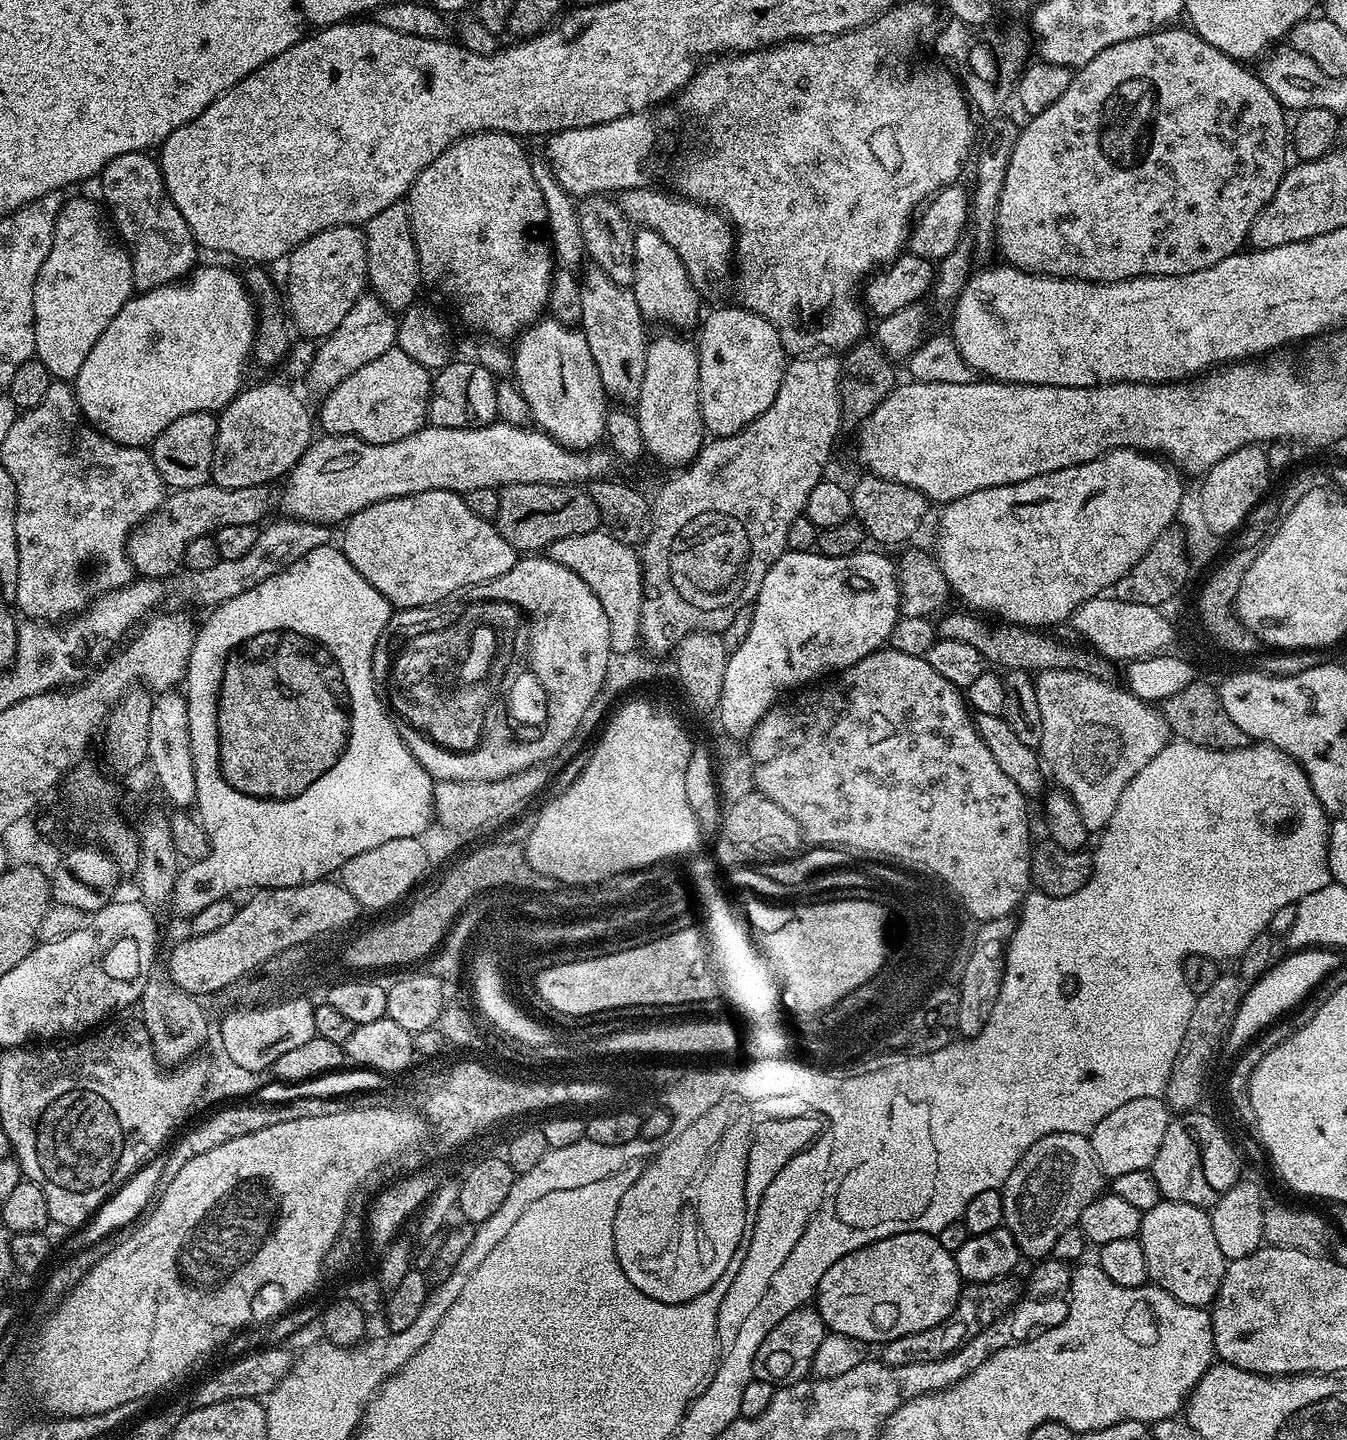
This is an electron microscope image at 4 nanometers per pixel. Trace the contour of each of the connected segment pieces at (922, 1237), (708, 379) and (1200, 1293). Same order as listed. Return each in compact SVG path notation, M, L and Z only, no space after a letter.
M907 1231L900 1236L887 1236L867 1244L834 1262L834 1266L822 1274L814 1304L828 1332L844 1332L846 1338L858 1338L865 1342L883 1342L898 1338L902 1332L930 1330L932 1324L942 1323L956 1309L961 1287L955 1255L944 1249L935 1235Z
M735 307L714 309L698 328L700 417L713 437L738 434L760 417L774 402L786 367L784 343L774 325L757 312Z
M1161 1199L1158 1206L1141 1215L1138 1239L1142 1254L1146 1254L1151 1283L1166 1290L1180 1303L1198 1308L1211 1305L1224 1277L1226 1259L1218 1248L1211 1218L1205 1209L1177 1200Z

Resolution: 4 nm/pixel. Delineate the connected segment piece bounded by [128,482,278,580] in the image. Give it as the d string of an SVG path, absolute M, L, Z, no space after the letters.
M211 482L193 488L169 491L164 501L146 517L128 537L128 557L133 569L149 580L164 580L171 572L181 571L186 546L194 538L214 534L222 526L259 525L269 519L268 511L277 499L272 484L259 484L245 488L223 488Z

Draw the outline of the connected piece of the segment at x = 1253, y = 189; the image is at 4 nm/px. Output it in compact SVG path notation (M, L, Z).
M1169 26L1159 32L1130 38L1126 42L1118 42L1114 46L1102 50L1102 54L1090 58L1090 62L1083 64L1073 75L1070 86L1066 86L1066 94L1062 94L1062 98L1058 98L1058 102L1054 102L1054 106L1049 106L1046 110L1042 110L1042 114L1031 117L1027 121L1028 125L1019 129L1016 145L1012 147L1012 153L1010 154L1010 166L1006 166L1006 186L1002 186L1002 198L998 202L998 218L996 219L998 252L1000 248L1001 254L1004 255L1001 257L1012 267L1021 268L1023 272L1034 272L1037 276L1062 276L1065 280L1095 280L1101 284L1109 284L1115 280L1132 280L1135 276L1181 276L1182 274L1190 274L1214 266L1245 247L1254 218L1274 198L1274 194L1284 177L1286 165L1289 163L1290 120L1289 117L1288 120L1284 117L1287 116L1286 110L1280 105L1278 98L1274 98L1274 94L1270 94L1270 90L1266 90L1266 86L1253 69L1252 72L1248 69L1251 67L1245 66L1241 61L1230 58L1226 54L1222 54L1222 50L1210 46L1210 42L1203 40L1197 32L1191 31L1187 27L1184 27L1185 29L1180 27Z

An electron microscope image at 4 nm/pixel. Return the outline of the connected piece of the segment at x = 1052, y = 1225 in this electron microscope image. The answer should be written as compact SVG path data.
M1055 1132L1043 1136L1019 1160L1018 1166L1011 1171L1004 1183L1003 1194L1003 1225L1010 1230L1014 1240L1018 1242L1023 1257L1040 1260L1047 1257L1057 1242L1059 1235L1067 1228L1075 1227L1080 1220L1082 1211L1103 1191L1104 1175L1094 1157L1093 1144L1088 1136Z

